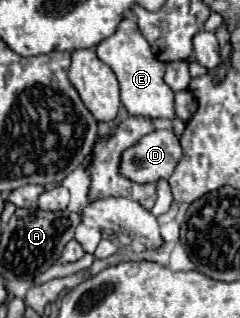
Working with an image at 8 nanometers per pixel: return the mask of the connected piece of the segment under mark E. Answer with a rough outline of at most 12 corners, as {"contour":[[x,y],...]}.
{"contour":[[132,17],[96,47],[132,117],[174,119],[166,65]]}

